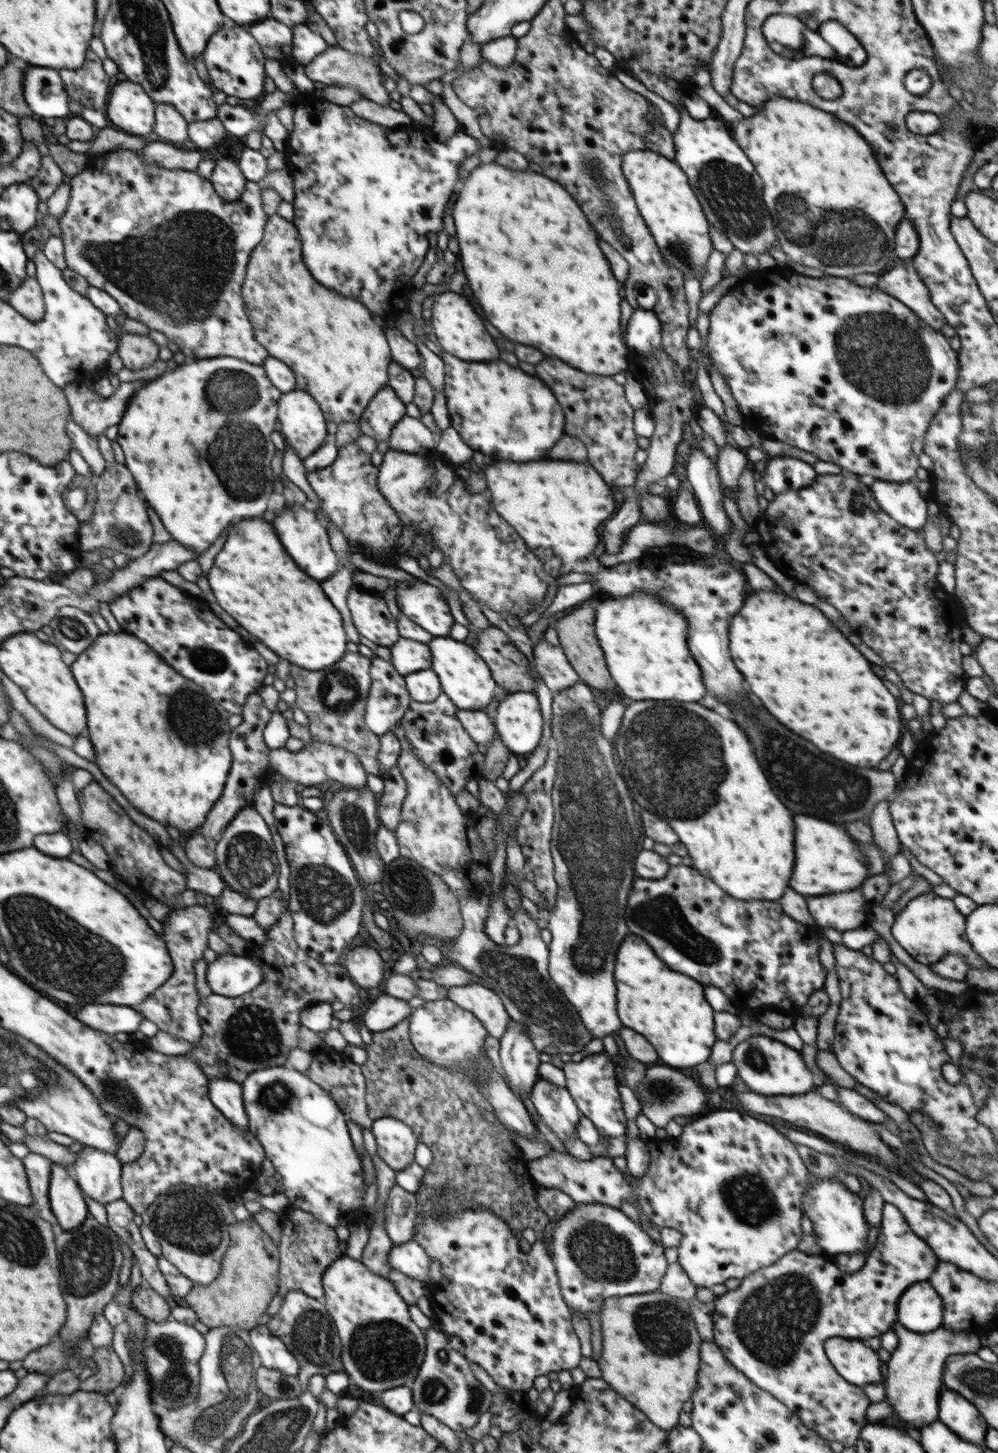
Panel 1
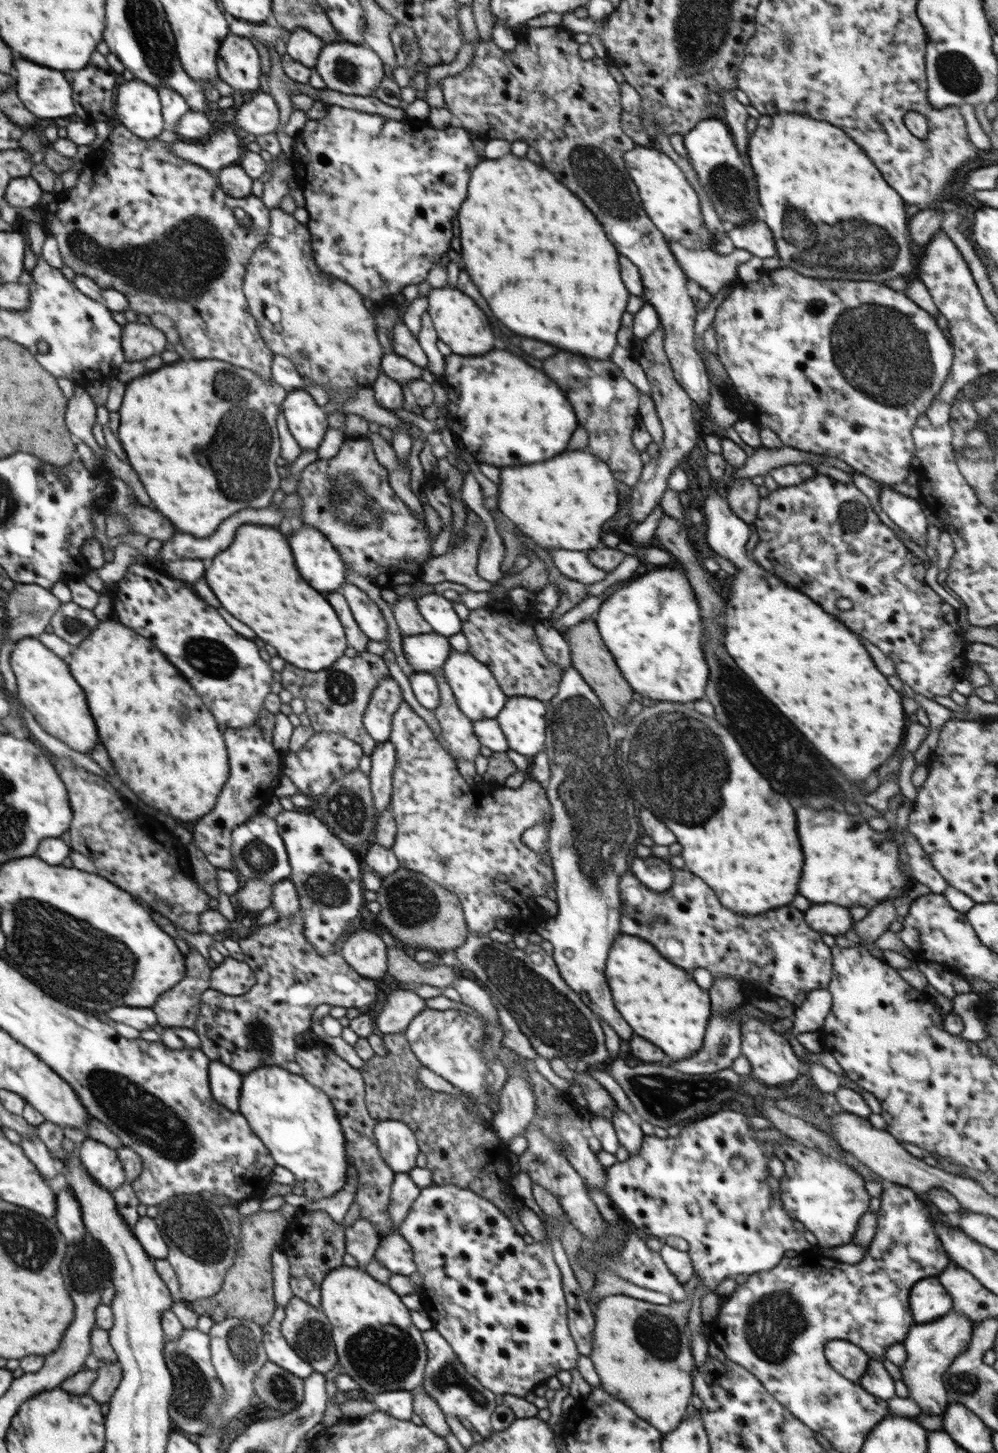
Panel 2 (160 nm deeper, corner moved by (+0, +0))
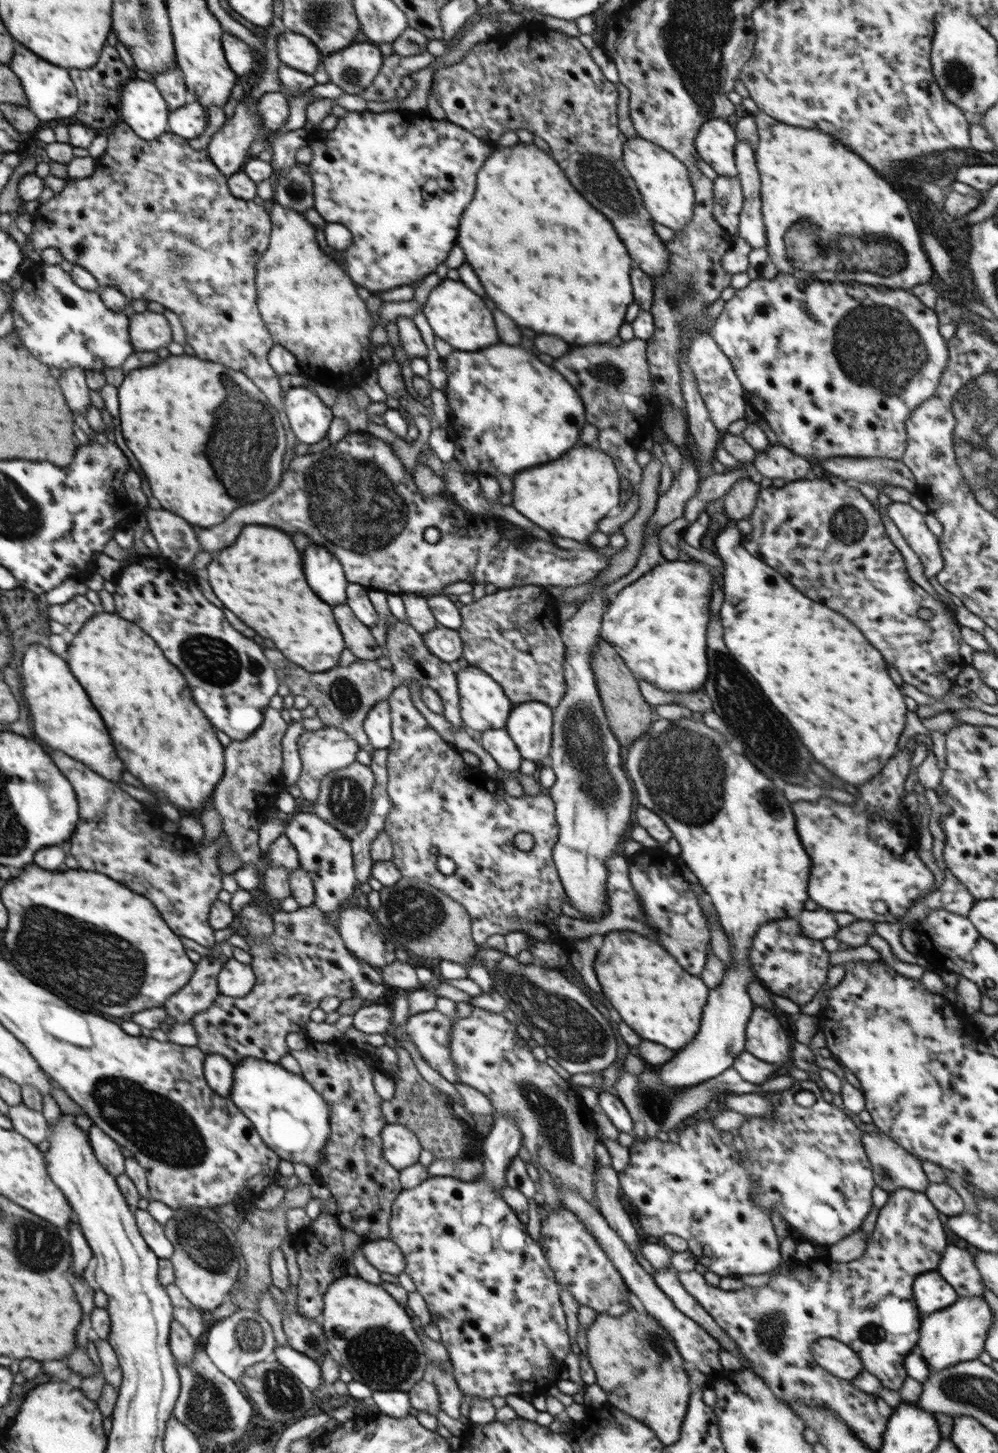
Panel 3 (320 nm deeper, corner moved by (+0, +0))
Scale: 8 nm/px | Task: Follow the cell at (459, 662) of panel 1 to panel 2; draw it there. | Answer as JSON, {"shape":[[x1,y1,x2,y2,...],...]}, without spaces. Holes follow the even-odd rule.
{"shape":[[452,648,441,670,456,698,459,710,472,722,485,718,496,719,498,713,504,709,508,697,503,694,488,667,483,662,478,662,470,653,460,653]]}

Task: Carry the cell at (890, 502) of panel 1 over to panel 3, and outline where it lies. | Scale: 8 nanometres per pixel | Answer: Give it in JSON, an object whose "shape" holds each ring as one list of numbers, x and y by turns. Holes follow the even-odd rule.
{"shape":[[894,501,886,508,908,546,918,555,924,566,926,578,936,576,944,568,944,561,939,547,939,538,926,526,924,514,912,508,909,503]]}

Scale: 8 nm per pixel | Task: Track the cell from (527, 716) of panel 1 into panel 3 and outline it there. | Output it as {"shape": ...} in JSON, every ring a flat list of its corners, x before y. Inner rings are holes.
{"shape":[[533,701,513,706,504,729,518,747,522,758,532,760,532,762,540,760,546,763,551,751,552,724,552,709,542,702]]}

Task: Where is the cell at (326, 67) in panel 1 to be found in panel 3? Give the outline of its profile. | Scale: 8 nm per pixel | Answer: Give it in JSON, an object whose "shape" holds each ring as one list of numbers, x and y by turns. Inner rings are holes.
{"shape":[[360,39,346,48,326,54,323,65,329,82,348,94,362,94,380,72,384,57,378,45]]}

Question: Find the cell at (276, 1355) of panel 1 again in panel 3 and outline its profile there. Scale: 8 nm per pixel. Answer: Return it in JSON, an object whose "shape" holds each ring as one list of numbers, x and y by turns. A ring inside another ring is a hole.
{"shape":[[290,1345,275,1348,277,1361,282,1363,292,1374,301,1380,312,1392,321,1388,323,1376,320,1362,308,1358,305,1354,294,1350]]}

